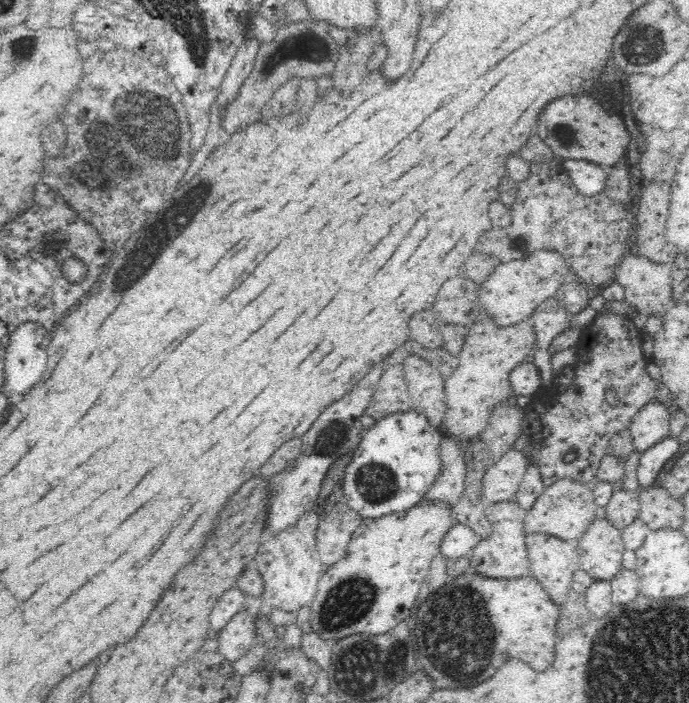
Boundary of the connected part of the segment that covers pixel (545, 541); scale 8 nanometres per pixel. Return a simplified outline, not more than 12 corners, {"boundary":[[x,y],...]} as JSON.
{"boundary":[[554,536],[526,538],[530,574],[564,604],[576,550]]}

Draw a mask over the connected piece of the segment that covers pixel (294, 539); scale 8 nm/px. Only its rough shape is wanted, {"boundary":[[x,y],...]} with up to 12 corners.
{"boundary":[[319,509],[260,546],[264,605],[296,614],[326,570]]}

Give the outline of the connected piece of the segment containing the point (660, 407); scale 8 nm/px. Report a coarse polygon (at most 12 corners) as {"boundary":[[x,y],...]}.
{"boundary":[[650,402],[629,429],[640,454],[671,436],[667,406]]}

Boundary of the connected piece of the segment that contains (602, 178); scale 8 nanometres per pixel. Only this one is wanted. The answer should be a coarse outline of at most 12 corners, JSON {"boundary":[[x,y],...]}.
{"boundary":[[564,162],[582,195],[604,190],[608,174],[594,162]]}

